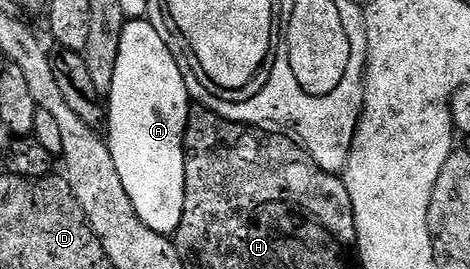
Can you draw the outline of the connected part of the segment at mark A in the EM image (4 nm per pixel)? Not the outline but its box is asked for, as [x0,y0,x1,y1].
[107,19,191,237]

